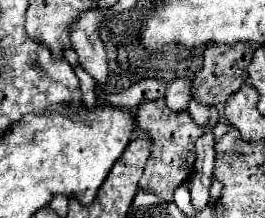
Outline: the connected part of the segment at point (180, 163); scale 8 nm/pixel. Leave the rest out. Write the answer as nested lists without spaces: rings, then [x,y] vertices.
[[[164,98],[144,100],[136,112],[136,126],[152,136],[152,154],[146,162],[144,174],[140,178],[140,186],[150,188],[158,192],[158,196],[162,196],[164,200],[172,202],[174,190],[190,176],[194,168],[194,160],[196,160],[194,142],[198,136],[202,136],[202,126],[198,126],[192,120],[188,110],[180,110],[180,112],[170,110]]]

